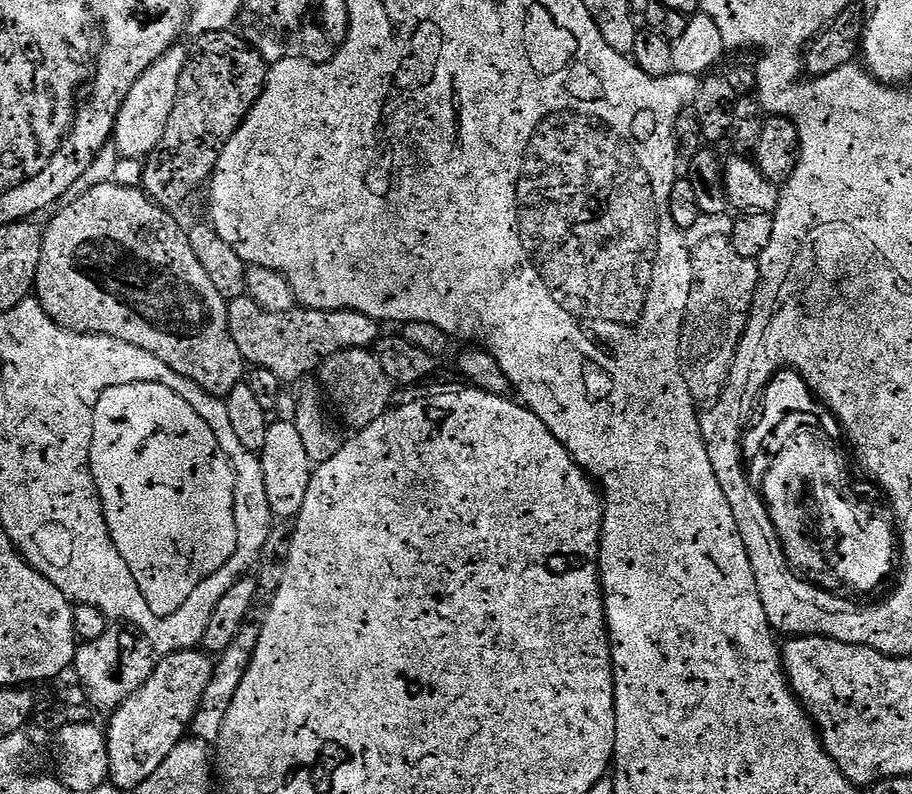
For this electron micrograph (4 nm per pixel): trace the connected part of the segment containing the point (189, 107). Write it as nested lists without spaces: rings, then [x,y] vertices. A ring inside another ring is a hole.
[[[229,30],[197,36],[194,40],[196,45],[193,48],[191,46],[187,53],[184,69],[178,78],[177,97],[170,111],[165,133],[144,160],[142,187],[148,193],[148,197],[162,208],[176,210],[179,204],[187,202],[188,195],[200,183],[203,185],[211,177],[226,142],[230,142],[230,138],[236,133],[238,126],[246,118],[246,114],[252,109],[268,82],[269,65],[247,39],[244,38],[244,41],[234,33],[235,31]]]

